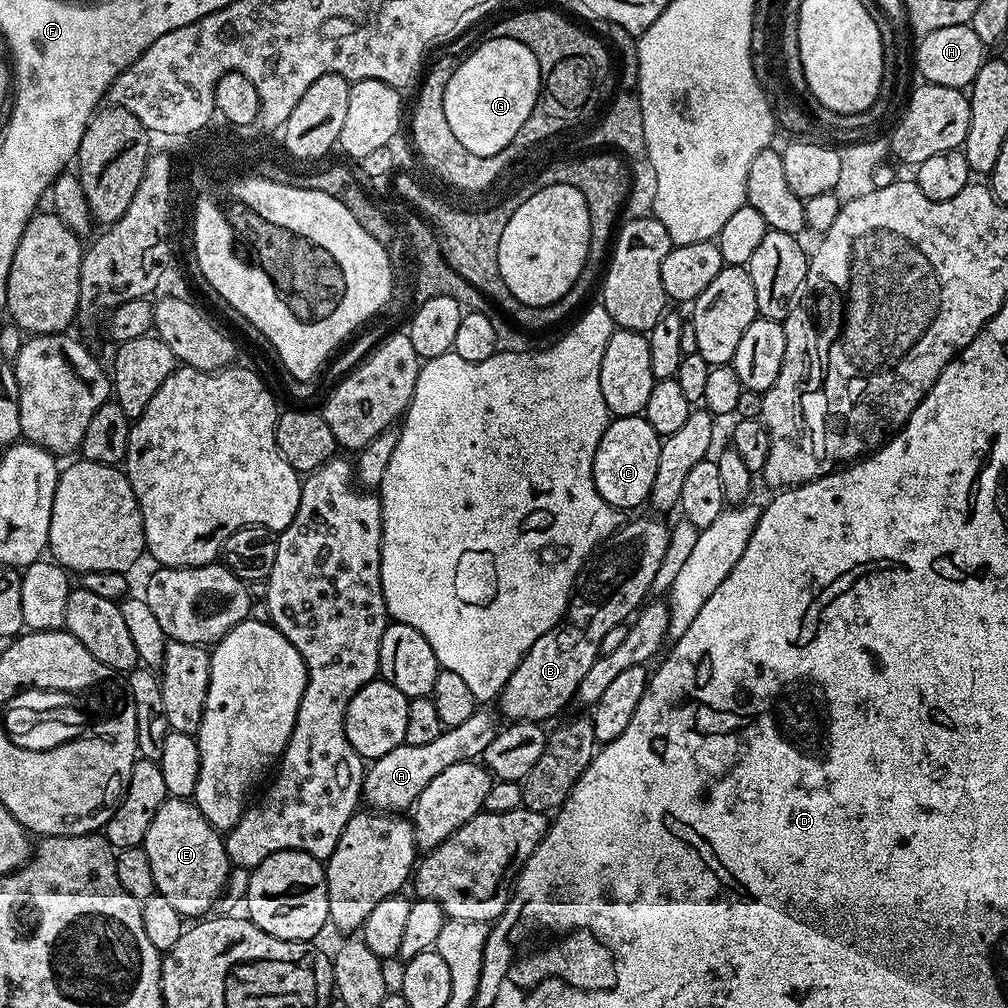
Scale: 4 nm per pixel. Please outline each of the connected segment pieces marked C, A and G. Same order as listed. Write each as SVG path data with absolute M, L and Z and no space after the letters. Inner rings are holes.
M643 415L609 419L608 429L602 434L602 442L598 442L598 450L594 454L592 471L594 486L608 505L617 510L636 508L651 497L654 474L658 474L661 443L662 437Z
M477 707L476 713L466 718L466 722L453 728L445 728L442 735L434 738L434 742L426 742L426 746L410 746L403 743L390 750L390 754L382 754L382 758L371 761L364 773L362 793L366 804L368 800L367 807L384 814L403 813L411 809L418 794L422 794L422 790L426 790L426 786L430 786L430 781L438 778L442 770L447 770L449 766L454 766L458 762L479 761L486 746L490 745L498 731L497 713L492 713L488 708L491 707Z
M506 37L481 40L481 44L468 57L465 55L461 59L450 82L446 82L444 109L446 122L450 122L450 130L454 130L454 138L458 138L458 142L462 142L462 146L466 146L471 153L486 156L498 154L498 150L514 142L514 136L523 123L531 118L532 112L537 111L542 85L540 64L531 50L521 42Z

